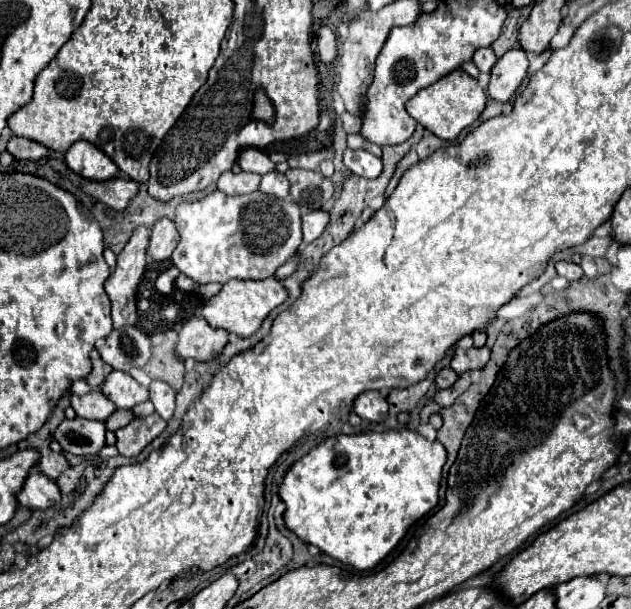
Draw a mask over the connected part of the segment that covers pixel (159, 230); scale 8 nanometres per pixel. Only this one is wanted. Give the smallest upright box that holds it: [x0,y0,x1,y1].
[147,217,179,261]

